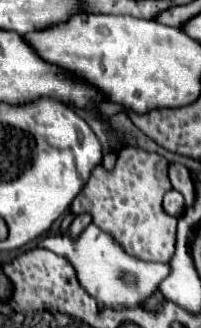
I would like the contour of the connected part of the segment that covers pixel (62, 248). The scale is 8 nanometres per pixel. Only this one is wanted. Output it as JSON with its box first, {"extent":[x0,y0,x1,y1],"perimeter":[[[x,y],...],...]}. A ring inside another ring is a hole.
{"extent":[39,224,171,308],"perimeter":[[[89,224],[87,230],[83,230],[81,238],[77,238],[75,242],[71,242],[69,238],[65,238],[63,234],[55,236],[55,238],[43,238],[39,244],[39,248],[45,248],[65,256],[71,260],[71,264],[77,268],[79,280],[83,282],[81,286],[89,290],[91,296],[97,298],[99,306],[111,306],[111,308],[133,308],[137,304],[143,304],[143,300],[157,290],[159,282],[171,274],[171,266],[169,264],[157,264],[157,262],[141,262],[137,258],[131,258],[129,254],[123,252],[123,248],[103,230],[99,230],[97,226]]]}

